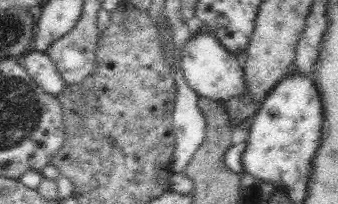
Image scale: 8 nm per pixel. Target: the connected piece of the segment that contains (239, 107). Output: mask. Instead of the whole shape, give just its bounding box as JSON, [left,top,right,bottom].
[179,30,255,125]

